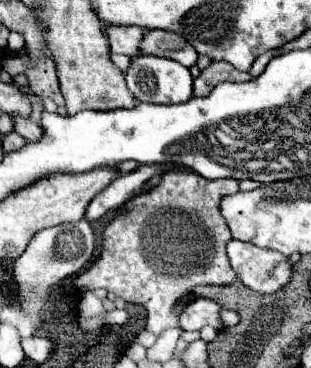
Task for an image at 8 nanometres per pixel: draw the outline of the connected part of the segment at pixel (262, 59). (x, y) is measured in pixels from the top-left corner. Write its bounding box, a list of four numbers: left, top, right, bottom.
[250,50,274,78]

